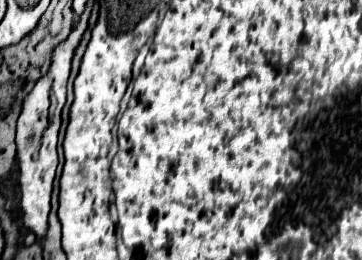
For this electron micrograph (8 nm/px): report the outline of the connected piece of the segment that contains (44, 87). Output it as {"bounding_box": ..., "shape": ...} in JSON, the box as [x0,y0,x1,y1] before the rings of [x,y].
{"bounding_box":[16,28,86,240],"shape":[[[74,28],[68,42],[62,42],[52,52],[52,66],[46,76],[42,76],[34,90],[24,100],[22,114],[18,118],[18,132],[16,132],[16,144],[18,144],[18,166],[20,166],[20,206],[22,206],[22,220],[24,228],[36,236],[36,240],[42,240],[48,232],[48,212],[50,212],[50,194],[52,194],[52,182],[58,166],[58,154],[56,154],[56,140],[58,130],[62,124],[62,108],[66,104],[66,84],[70,76],[70,62],[74,56],[74,50],[80,42],[80,34],[84,34],[86,28]]]}

